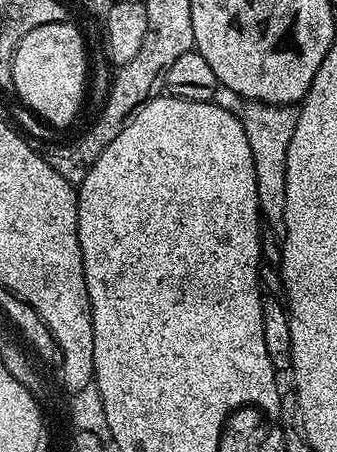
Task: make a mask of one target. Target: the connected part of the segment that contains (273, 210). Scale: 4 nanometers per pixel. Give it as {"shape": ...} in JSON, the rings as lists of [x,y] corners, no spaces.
{"shape":[[[221,86],[216,92],[214,101],[226,108],[242,124],[246,140],[250,140],[250,152],[256,165],[256,183],[260,201],[260,217],[276,236],[283,235],[286,228],[286,148],[290,148],[290,136],[294,136],[294,124],[298,124],[299,109],[292,106],[271,106],[265,102],[252,102],[240,98],[238,92]]]}

